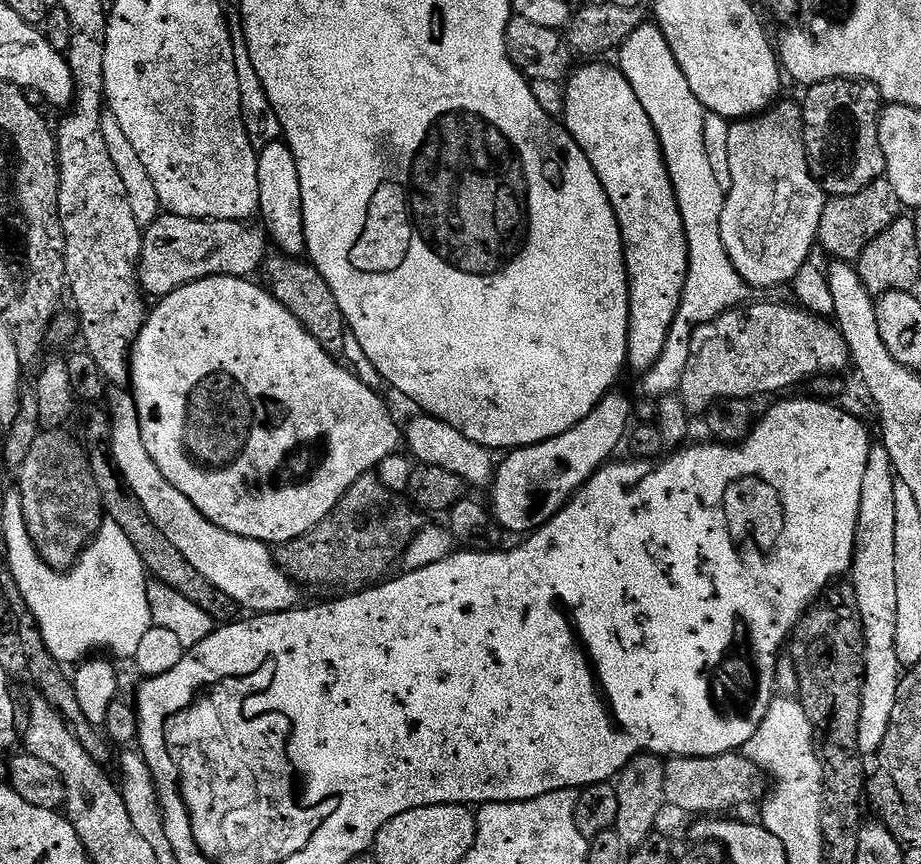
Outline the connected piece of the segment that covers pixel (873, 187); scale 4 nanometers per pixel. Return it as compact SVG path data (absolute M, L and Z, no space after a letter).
M887 178L873 182L853 196L834 196L825 203L820 223L819 247L825 248L836 262L855 262L860 259L862 250L882 234L902 215L902 205L894 186Z

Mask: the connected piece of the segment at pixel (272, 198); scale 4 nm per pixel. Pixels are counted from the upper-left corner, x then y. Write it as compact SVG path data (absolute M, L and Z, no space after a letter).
M282 140L271 143L258 154L259 213L268 222L266 230L283 255L300 256L305 244L304 215L302 214L301 183L298 182L297 162L294 154Z

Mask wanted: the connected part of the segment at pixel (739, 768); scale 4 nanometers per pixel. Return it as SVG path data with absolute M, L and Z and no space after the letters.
M732 750L724 751L721 756L672 756L664 769L667 807L693 812L696 818L728 814L731 808L740 808L751 800L763 801L766 796L766 777L760 767Z

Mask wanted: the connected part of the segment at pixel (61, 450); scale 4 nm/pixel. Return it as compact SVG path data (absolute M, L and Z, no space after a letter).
M68 430L41 431L34 450L30 450L26 462L18 469L18 476L22 512L38 554L51 568L73 568L106 519L85 445L81 441L79 444Z

